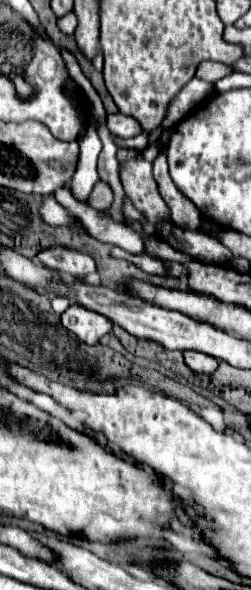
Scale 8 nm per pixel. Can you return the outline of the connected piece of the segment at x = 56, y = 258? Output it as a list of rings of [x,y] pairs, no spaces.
[[[49,248],[47,252],[39,252],[37,258],[43,266],[75,278],[85,278],[87,274],[95,272],[95,260],[91,256],[71,252],[69,248]]]

